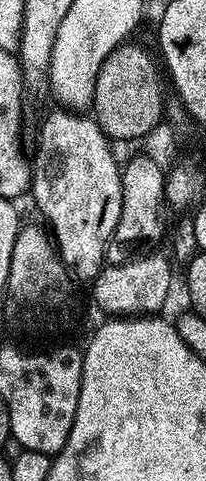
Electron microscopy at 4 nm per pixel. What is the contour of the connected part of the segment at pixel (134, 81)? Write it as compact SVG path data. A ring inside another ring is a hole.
M124 42L101 62L93 90L91 108L93 119L109 141L140 140L149 130L161 123L165 116L163 97L165 90L159 82L160 65L139 44Z

